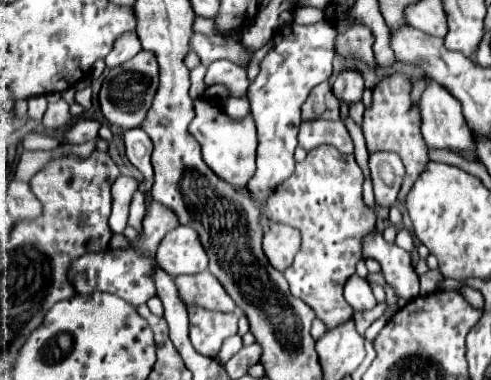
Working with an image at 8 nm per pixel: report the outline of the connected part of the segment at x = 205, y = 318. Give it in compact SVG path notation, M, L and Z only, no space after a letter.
M189 309L189 338L193 347L205 355L215 359L223 341L237 333L237 313L217 313L207 309Z

